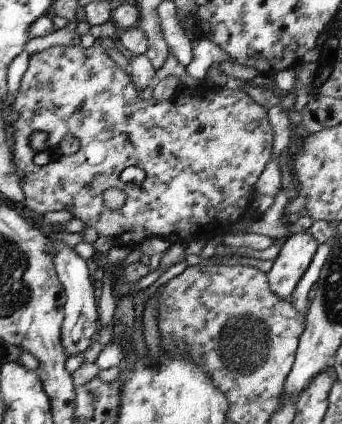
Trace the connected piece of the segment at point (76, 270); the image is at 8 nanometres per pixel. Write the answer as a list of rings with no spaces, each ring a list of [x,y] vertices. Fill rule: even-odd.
[[[53,241],[53,248],[56,248],[56,272],[67,295],[61,344],[64,347],[65,354],[69,357],[84,352],[95,340],[94,337],[99,331],[98,286],[90,279],[85,259],[79,257],[74,249],[65,245],[63,241]]]

